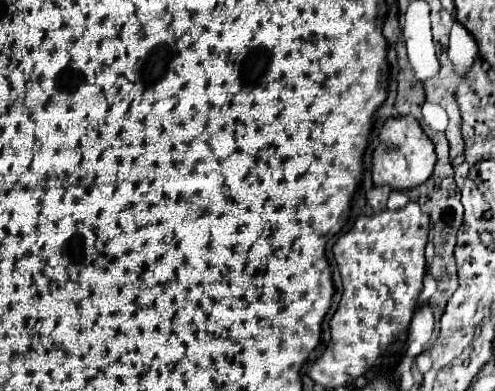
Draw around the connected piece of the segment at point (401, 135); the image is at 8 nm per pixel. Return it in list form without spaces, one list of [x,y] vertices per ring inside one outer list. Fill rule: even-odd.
[[[398,116],[384,120],[380,130],[380,142],[372,152],[372,180],[374,186],[392,186],[394,190],[408,190],[418,184],[424,184],[436,164],[434,144],[422,132],[418,120],[414,116]]]

